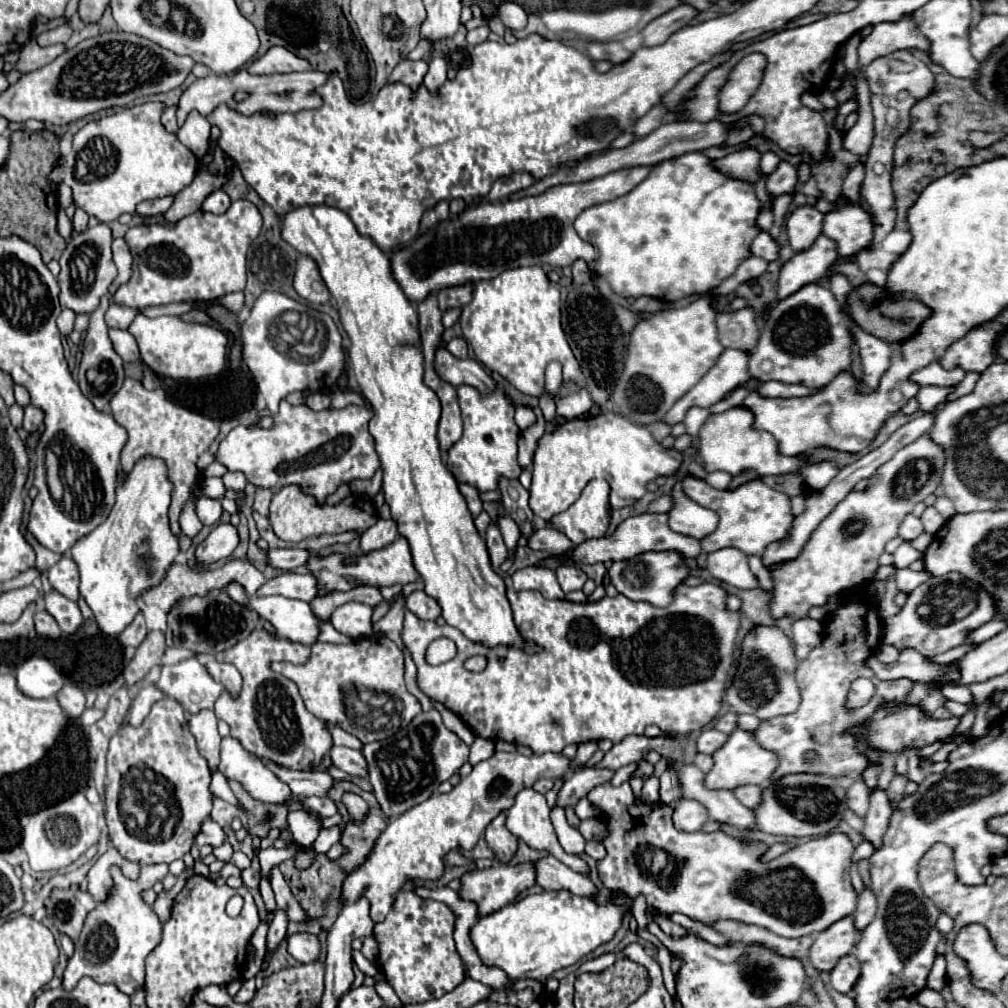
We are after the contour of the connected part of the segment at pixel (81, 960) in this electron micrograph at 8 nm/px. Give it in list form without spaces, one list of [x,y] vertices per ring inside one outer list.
[[[145,865],[137,881],[131,881],[119,873],[119,869],[111,869],[115,889],[109,895],[109,901],[97,905],[95,911],[87,915],[85,927],[75,943],[75,953],[67,963],[63,973],[63,989],[73,989],[79,979],[91,977],[97,983],[115,985],[121,993],[131,995],[137,989],[135,979],[139,979],[139,987],[145,977],[145,957],[161,943],[161,921],[155,911],[141,901],[141,891],[151,889],[155,881],[161,881],[167,875],[167,865]]]

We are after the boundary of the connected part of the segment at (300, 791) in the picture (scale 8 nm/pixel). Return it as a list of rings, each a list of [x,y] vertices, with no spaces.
[[[259,757],[283,783],[287,783],[291,787],[293,793],[297,795],[325,795],[327,789],[331,787],[331,775],[327,775],[321,769],[311,769],[311,771],[295,771],[295,769],[287,769],[279,763],[273,763],[265,757]]]

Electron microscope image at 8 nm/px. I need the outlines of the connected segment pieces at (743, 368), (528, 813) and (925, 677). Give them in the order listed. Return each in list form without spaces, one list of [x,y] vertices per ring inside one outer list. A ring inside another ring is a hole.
[[[725,349],[719,361],[709,369],[709,373],[667,411],[663,423],[677,425],[685,419],[687,409],[695,405],[711,407],[713,403],[721,401],[725,395],[735,391],[739,385],[747,383],[749,381],[747,361],[749,353],[737,349]]]
[[[523,787],[517,797],[515,797],[515,805],[507,811],[507,829],[517,835],[521,841],[525,841],[529,847],[533,849],[547,849],[553,857],[557,857],[559,861],[563,861],[565,865],[569,865],[571,869],[579,871],[579,873],[589,873],[587,869],[587,863],[581,861],[579,857],[575,855],[569,855],[561,849],[557,837],[555,837],[555,831],[553,831],[553,825],[551,825],[551,819],[549,819],[549,805],[545,801],[545,795],[537,793],[533,787]]]
[[[903,649],[899,659],[891,665],[881,663],[875,655],[865,659],[865,665],[879,677],[881,681],[891,679],[911,679],[911,681],[931,681],[931,677],[939,677],[939,669],[947,669],[947,665],[933,665],[923,657],[921,653],[915,653],[913,649]]]

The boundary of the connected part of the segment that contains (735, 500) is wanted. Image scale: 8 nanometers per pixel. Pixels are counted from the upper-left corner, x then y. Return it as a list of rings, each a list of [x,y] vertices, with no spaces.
[[[685,477],[683,491],[689,499],[693,499],[695,503],[699,503],[707,509],[713,509],[719,515],[719,525],[717,525],[715,533],[701,541],[703,553],[711,553],[725,547],[736,547],[747,555],[761,557],[769,543],[779,541],[779,539],[787,537],[787,533],[789,533],[791,519],[793,519],[791,505],[789,505],[791,499],[785,493],[779,493],[779,491],[767,487],[761,479],[747,481],[747,483],[739,485],[737,489],[719,491],[701,479]]]

